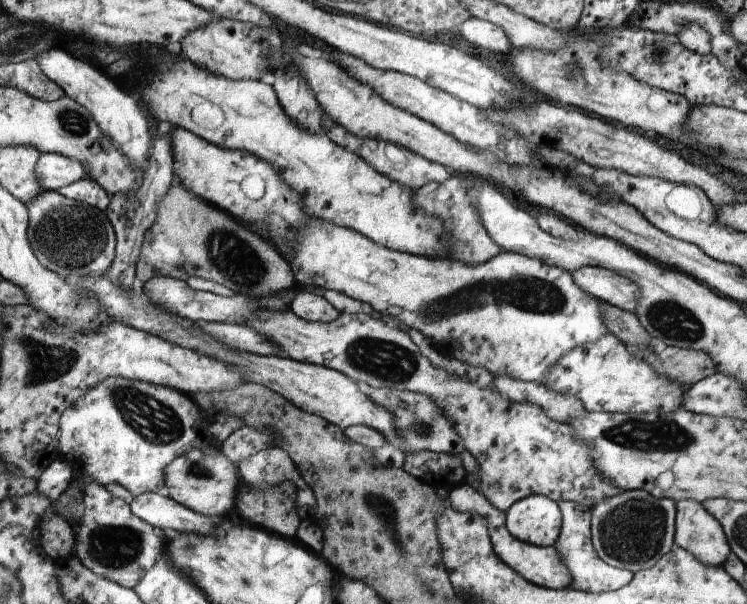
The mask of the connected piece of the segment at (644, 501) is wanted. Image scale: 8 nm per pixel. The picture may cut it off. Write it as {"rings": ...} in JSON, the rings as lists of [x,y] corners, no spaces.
{"rings":[[[644,489],[622,491],[592,506],[592,541],[594,550],[612,566],[640,572],[652,568],[676,545],[677,502],[654,498]]]}

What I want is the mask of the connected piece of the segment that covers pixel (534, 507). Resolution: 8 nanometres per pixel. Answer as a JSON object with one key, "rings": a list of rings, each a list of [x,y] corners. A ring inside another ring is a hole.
{"rings":[[[532,495],[505,513],[505,525],[514,538],[539,547],[556,546],[564,524],[560,503],[546,496]]]}

